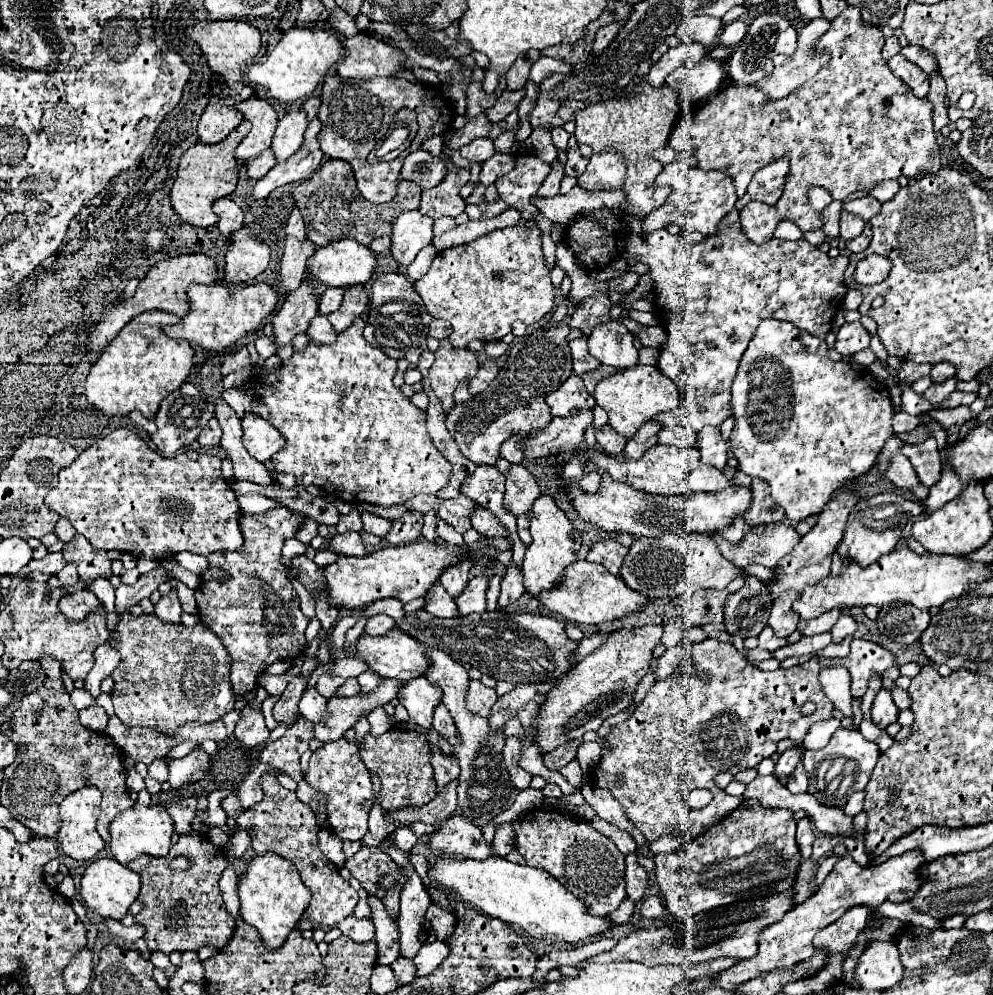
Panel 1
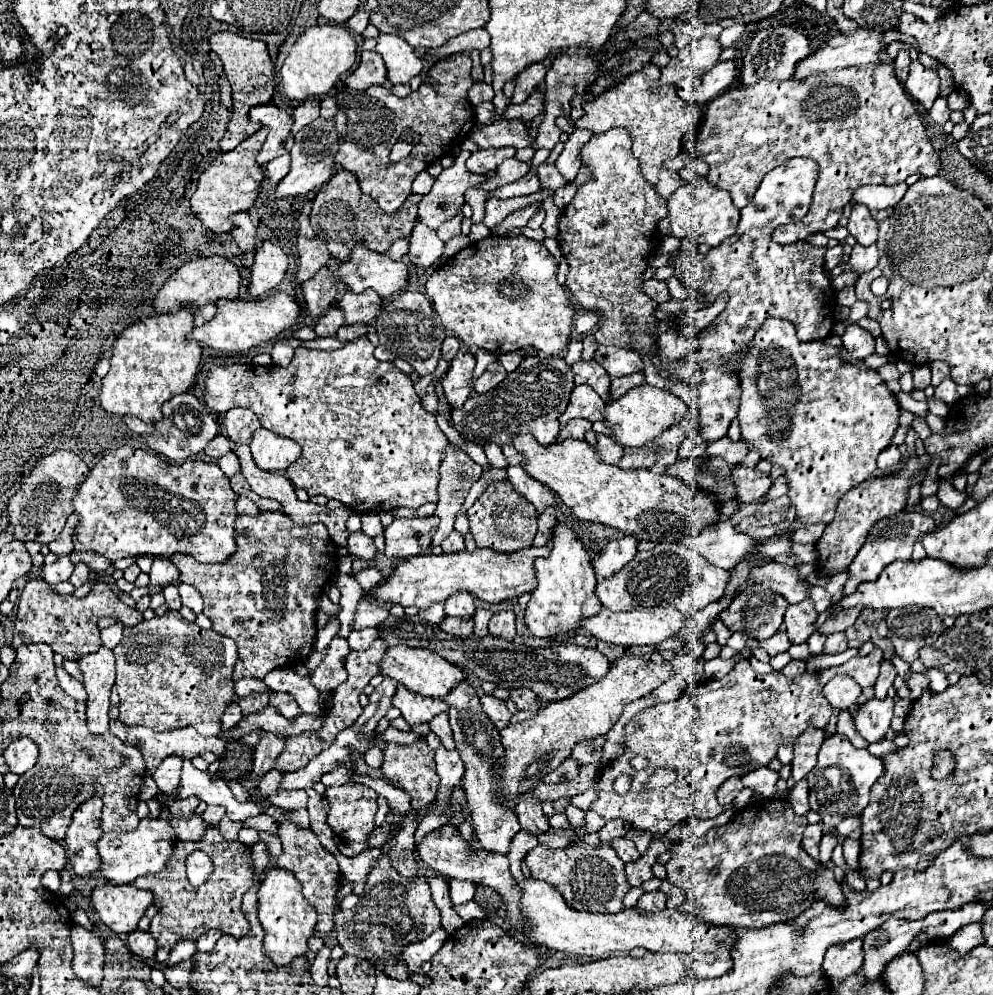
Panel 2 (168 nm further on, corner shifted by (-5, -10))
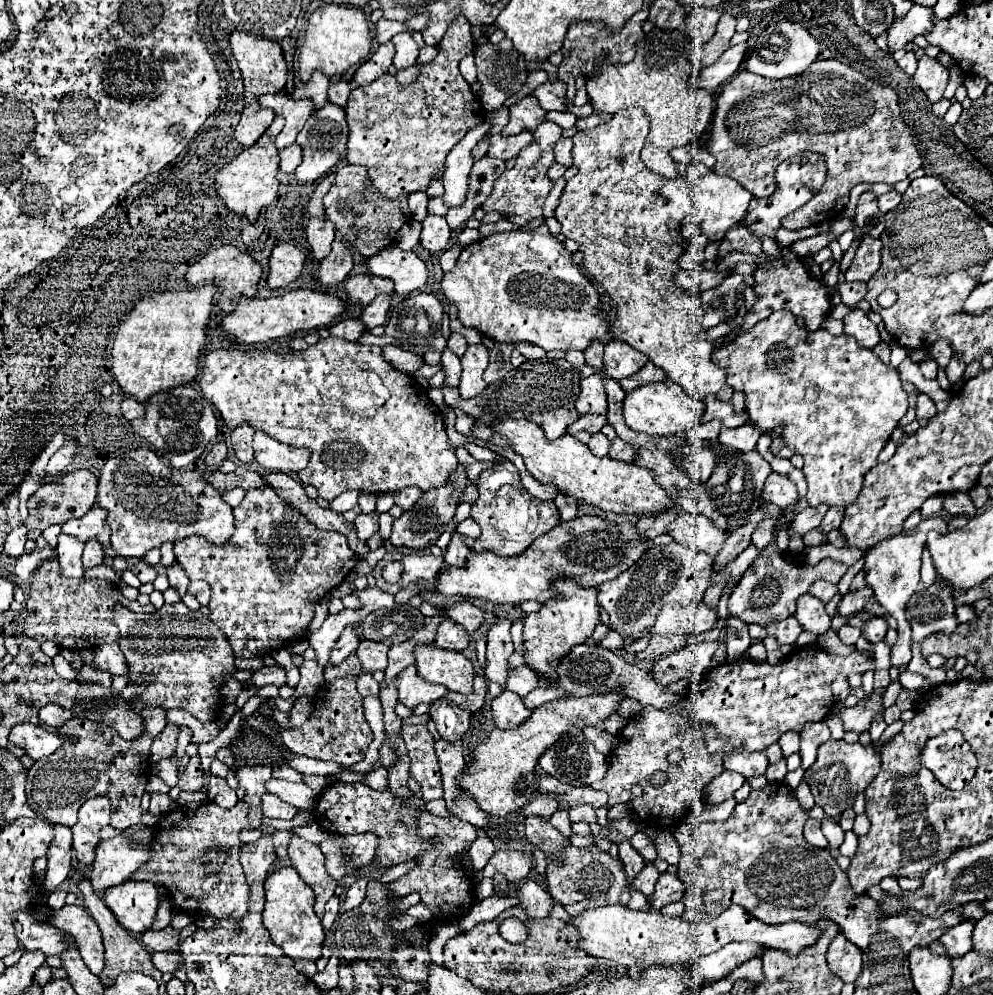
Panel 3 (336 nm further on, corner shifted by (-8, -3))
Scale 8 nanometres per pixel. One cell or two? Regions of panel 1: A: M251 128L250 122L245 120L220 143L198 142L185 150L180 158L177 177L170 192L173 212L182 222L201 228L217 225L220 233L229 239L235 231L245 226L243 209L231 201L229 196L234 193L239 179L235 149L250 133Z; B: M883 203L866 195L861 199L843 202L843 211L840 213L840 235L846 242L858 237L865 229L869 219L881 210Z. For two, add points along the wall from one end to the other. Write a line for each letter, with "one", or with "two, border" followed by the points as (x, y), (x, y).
A: two, border (228, 197), (222, 196), (212, 205), (213, 212), (218, 217), (217, 224)
B: two, border (843, 210), (858, 214), (867, 221)

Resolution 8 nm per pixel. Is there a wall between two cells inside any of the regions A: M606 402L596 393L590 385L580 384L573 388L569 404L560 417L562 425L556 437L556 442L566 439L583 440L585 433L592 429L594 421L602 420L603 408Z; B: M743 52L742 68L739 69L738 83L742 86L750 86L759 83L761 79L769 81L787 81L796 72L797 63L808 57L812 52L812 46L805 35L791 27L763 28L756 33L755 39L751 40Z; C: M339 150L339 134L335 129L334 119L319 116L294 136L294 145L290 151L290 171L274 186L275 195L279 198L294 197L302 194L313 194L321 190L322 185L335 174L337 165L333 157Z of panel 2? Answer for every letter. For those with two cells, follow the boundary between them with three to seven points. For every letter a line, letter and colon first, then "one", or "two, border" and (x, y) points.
A: two, border (592, 423), (586, 418), (575, 417), (562, 426)
B: one
C: one

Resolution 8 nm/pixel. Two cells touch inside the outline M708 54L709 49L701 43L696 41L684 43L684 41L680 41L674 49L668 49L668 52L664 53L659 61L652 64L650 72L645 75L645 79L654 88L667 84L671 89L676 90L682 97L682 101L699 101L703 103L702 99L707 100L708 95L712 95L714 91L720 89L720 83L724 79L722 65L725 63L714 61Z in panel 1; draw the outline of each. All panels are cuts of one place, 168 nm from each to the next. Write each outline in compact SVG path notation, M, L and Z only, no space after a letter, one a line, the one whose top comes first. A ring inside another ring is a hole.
M680 41L674 49L668 49L660 57L659 61L655 61L650 68L650 72L645 75L646 81L652 87L661 87L665 84L667 75L673 73L680 66L692 66L709 54L709 49L696 41Z
M705 56L692 66L680 66L673 73L667 75L665 84L675 89L682 97L682 101L699 101L708 98L714 91L720 89L724 79L724 69L721 61L714 61Z

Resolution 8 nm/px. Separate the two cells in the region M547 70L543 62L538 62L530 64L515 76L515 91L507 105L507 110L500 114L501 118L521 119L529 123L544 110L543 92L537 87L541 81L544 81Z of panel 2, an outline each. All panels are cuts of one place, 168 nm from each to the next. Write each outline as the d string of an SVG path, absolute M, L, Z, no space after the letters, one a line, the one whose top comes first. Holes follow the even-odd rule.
M543 62L530 64L525 70L515 76L515 88L510 103L523 103L529 95L544 81L547 70Z
M535 88L523 103L508 103L507 110L500 114L505 119L521 119L525 123L533 120L537 114L544 110L543 92Z

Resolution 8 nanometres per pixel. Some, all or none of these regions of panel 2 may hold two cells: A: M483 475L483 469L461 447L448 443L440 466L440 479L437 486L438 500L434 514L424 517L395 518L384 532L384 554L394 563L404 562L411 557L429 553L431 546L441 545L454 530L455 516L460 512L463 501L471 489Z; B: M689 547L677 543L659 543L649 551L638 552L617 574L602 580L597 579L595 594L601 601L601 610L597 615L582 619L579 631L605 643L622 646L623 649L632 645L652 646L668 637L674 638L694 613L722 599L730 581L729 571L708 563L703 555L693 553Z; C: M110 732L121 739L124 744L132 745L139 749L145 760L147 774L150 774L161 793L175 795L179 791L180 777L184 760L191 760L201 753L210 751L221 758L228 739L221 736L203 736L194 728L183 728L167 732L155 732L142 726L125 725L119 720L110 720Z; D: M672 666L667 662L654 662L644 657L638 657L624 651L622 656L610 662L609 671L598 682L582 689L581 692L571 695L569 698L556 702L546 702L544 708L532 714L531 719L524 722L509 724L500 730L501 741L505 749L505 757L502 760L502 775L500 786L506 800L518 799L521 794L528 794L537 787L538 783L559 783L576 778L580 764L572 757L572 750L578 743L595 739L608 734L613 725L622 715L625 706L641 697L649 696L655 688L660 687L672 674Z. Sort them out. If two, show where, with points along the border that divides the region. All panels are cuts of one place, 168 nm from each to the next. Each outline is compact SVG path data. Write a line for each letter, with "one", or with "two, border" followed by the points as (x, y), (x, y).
A: two, border (434, 513), (437, 518), (437, 526), (430, 541), (431, 545)
B: two, border (602, 606), (620, 611), (637, 605), (669, 605), (688, 617)
C: two, border (183, 760), (171, 754), (160, 763), (151, 775)
D: two, border (571, 756), (569, 755), (565, 758), (542, 781)

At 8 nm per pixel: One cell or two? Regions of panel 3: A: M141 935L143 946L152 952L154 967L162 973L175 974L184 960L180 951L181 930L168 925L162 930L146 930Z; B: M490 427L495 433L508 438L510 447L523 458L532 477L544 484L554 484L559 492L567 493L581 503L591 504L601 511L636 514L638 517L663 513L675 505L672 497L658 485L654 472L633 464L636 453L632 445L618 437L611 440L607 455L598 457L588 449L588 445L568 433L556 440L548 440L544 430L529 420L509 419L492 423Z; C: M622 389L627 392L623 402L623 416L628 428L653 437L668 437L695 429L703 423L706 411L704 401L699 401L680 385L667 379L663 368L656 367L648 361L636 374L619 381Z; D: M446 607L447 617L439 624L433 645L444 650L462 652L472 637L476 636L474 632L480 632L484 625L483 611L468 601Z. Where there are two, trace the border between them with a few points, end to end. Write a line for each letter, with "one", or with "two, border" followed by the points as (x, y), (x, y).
A: two, border (152, 952), (169, 950), (180, 953)
B: two, border (607, 455), (614, 459), (632, 463)
C: two, border (666, 379), (646, 383), (627, 392)
D: two, border (447, 617), (460, 626), (472, 636)

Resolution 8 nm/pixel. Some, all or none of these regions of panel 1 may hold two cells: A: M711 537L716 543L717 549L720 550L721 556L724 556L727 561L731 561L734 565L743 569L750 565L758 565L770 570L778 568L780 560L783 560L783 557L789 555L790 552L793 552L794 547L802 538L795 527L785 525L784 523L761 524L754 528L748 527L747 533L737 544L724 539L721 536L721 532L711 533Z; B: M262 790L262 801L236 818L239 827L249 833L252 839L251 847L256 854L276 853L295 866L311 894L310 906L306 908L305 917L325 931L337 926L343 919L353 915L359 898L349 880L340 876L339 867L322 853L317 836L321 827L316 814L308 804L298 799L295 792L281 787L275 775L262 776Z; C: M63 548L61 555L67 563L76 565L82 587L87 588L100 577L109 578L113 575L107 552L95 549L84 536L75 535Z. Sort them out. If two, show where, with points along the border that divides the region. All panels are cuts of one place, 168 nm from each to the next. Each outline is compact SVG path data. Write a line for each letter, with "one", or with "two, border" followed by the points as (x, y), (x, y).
A: one
B: one
C: one

